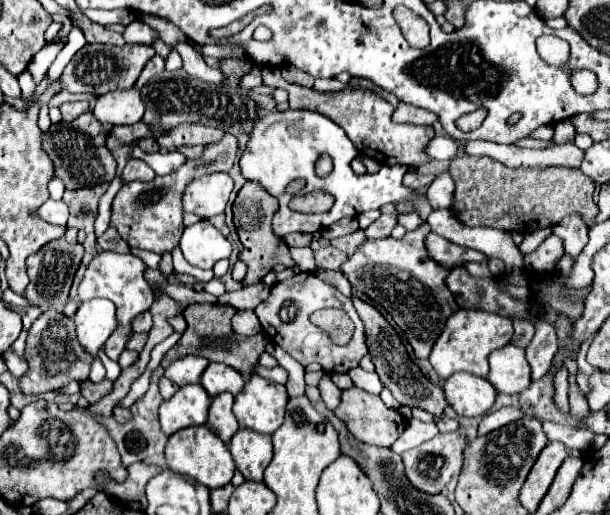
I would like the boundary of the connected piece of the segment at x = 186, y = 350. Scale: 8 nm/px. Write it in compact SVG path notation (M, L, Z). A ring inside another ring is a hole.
M189 305L183 311L183 317L187 321L187 331L183 333L181 341L177 341L177 345L171 349L175 353L175 357L171 357L169 353L163 357L161 365L169 367L173 361L195 353L201 355L209 361L217 361L217 363L225 363L231 365L233 369L237 369L241 375L245 375L245 379L251 375L253 365L257 363L259 355L265 351L267 345L267 337L263 333L253 335L253 337L241 337L231 329L231 317L237 313L235 307L229 305Z

